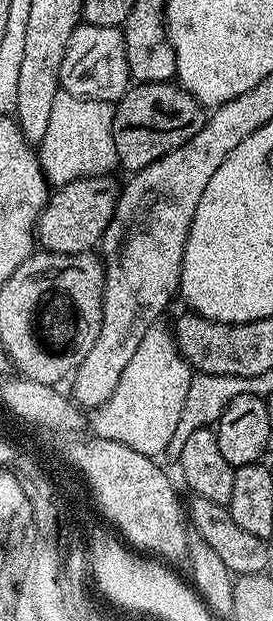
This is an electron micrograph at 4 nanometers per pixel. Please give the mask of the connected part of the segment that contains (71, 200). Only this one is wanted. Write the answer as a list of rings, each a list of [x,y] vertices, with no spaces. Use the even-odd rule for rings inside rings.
[[[111,176],[80,178],[57,188],[47,199],[35,224],[35,238],[39,246],[58,255],[75,255],[93,250],[102,240],[115,213],[120,190]]]

